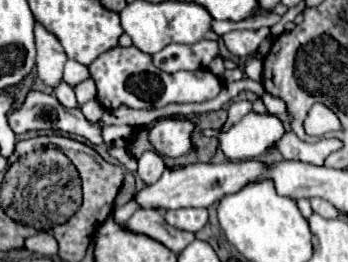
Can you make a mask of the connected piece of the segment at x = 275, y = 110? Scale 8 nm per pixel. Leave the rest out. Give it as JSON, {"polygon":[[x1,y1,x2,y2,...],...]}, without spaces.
{"polygon":[[262,94,262,102,264,102,264,106,268,108,268,112,277,116,283,123,284,127,290,130,290,116,286,112,286,106,284,106,284,102,282,100,278,100,276,96,272,96,272,94]]}

